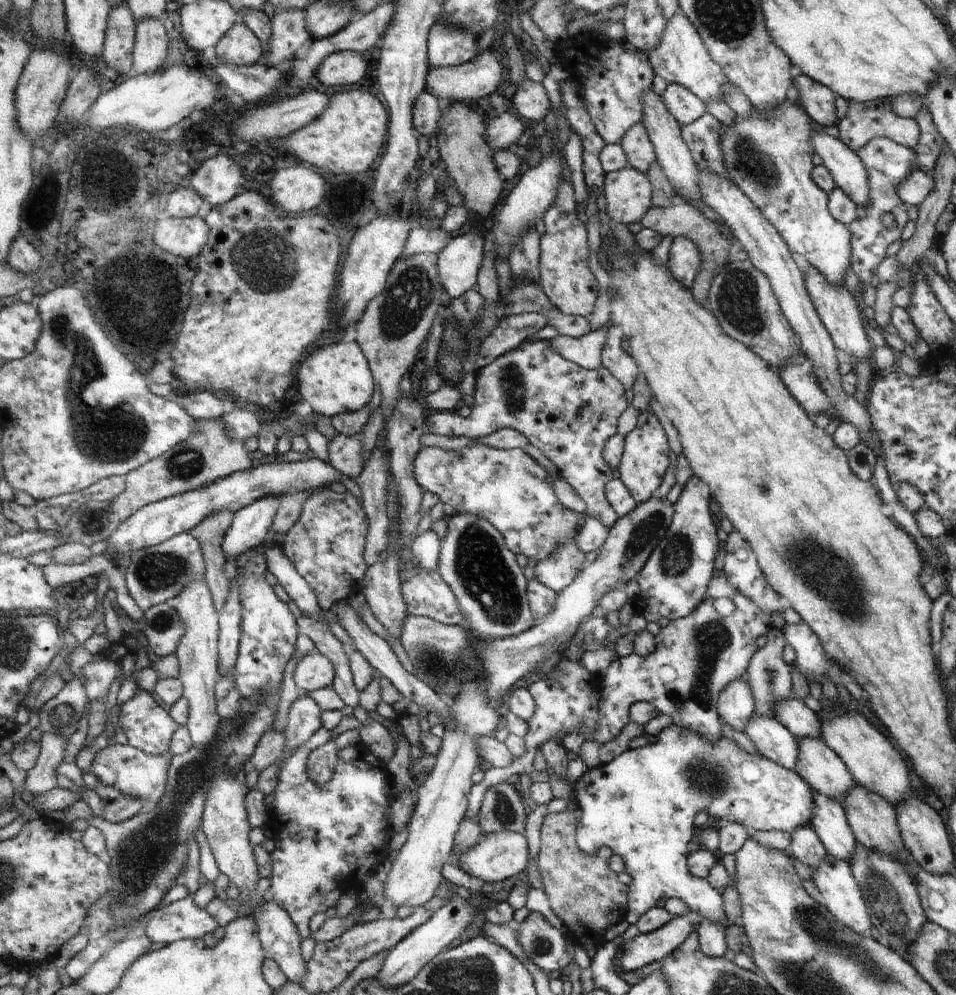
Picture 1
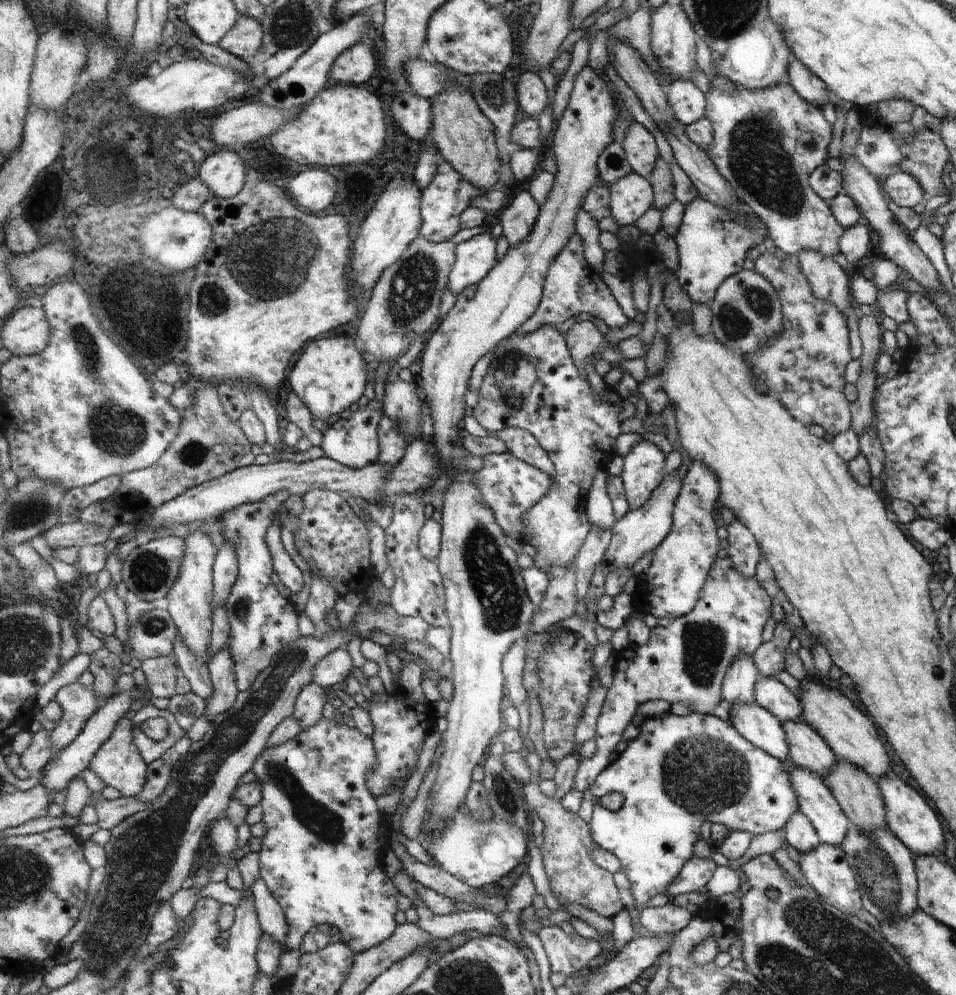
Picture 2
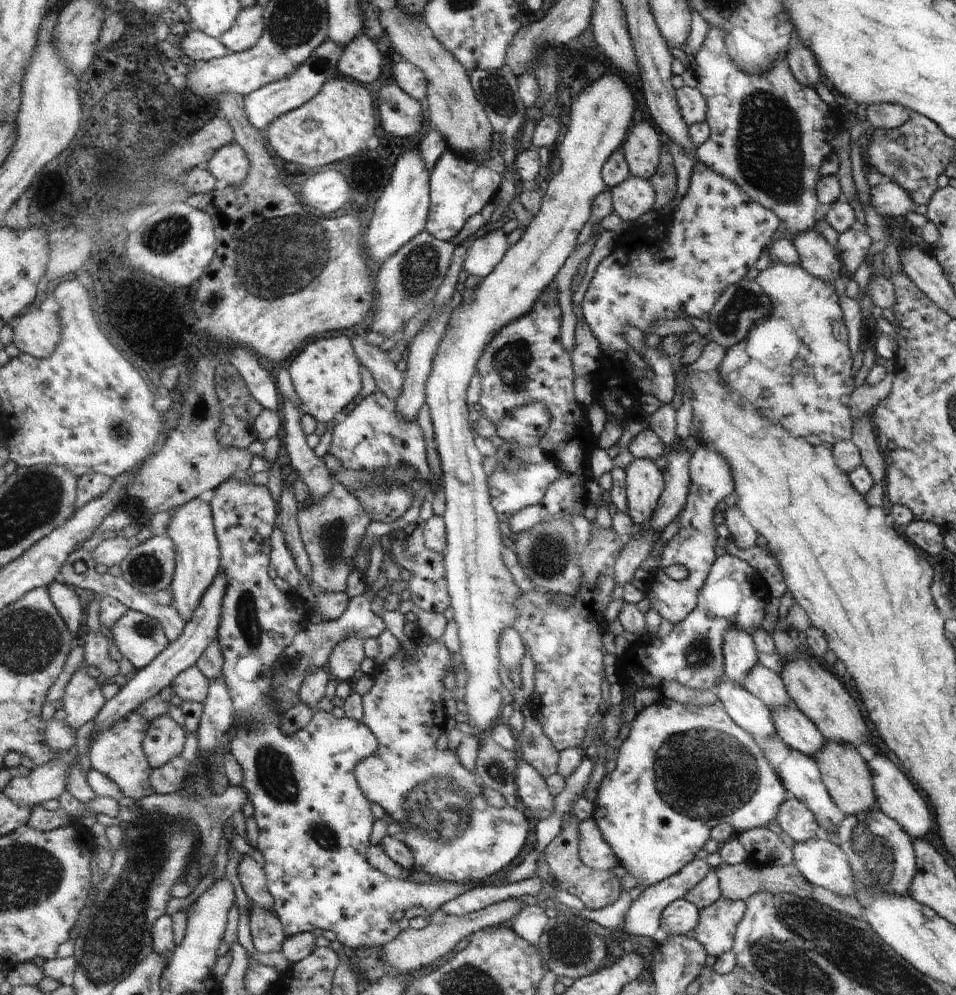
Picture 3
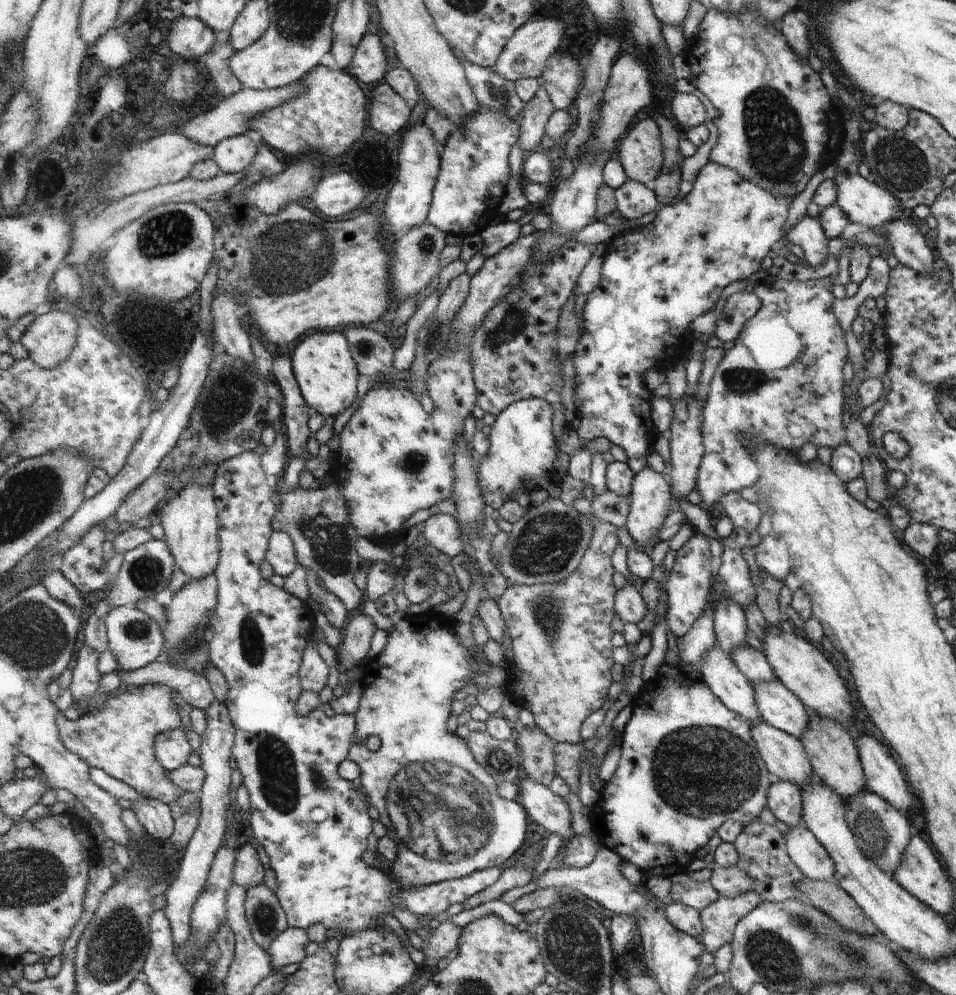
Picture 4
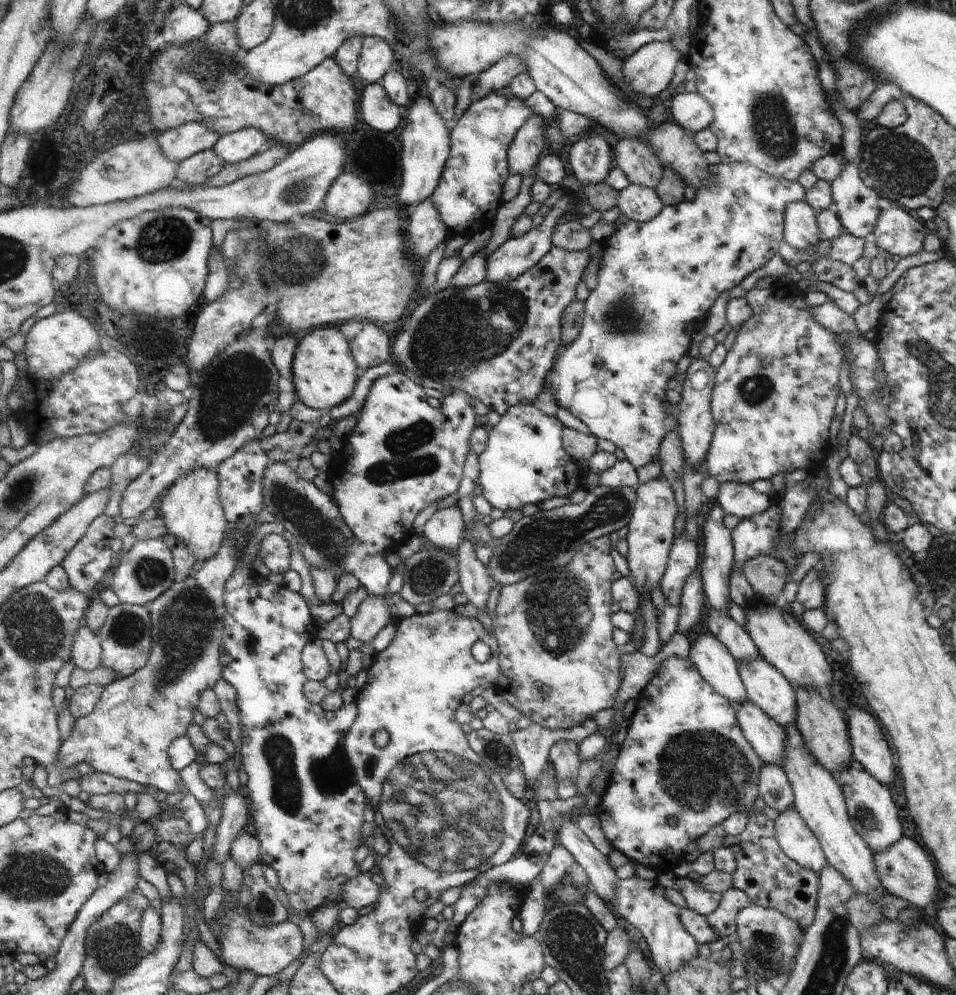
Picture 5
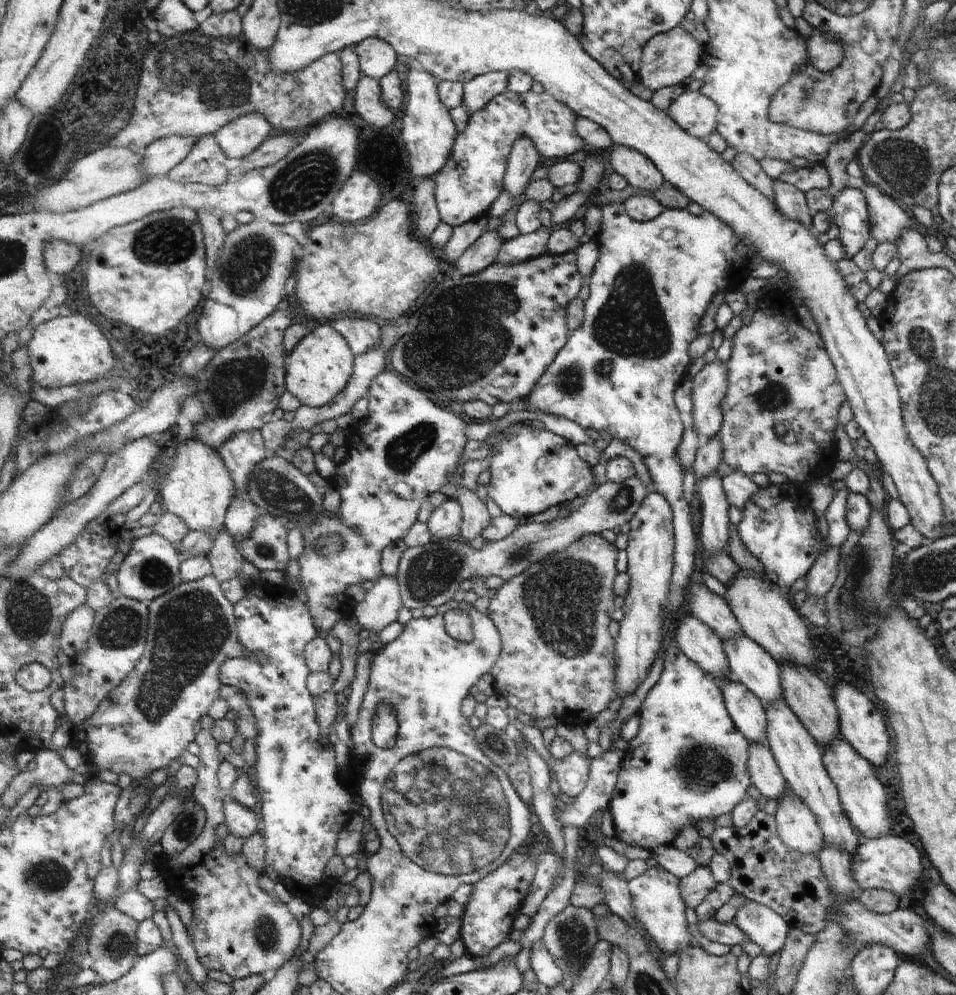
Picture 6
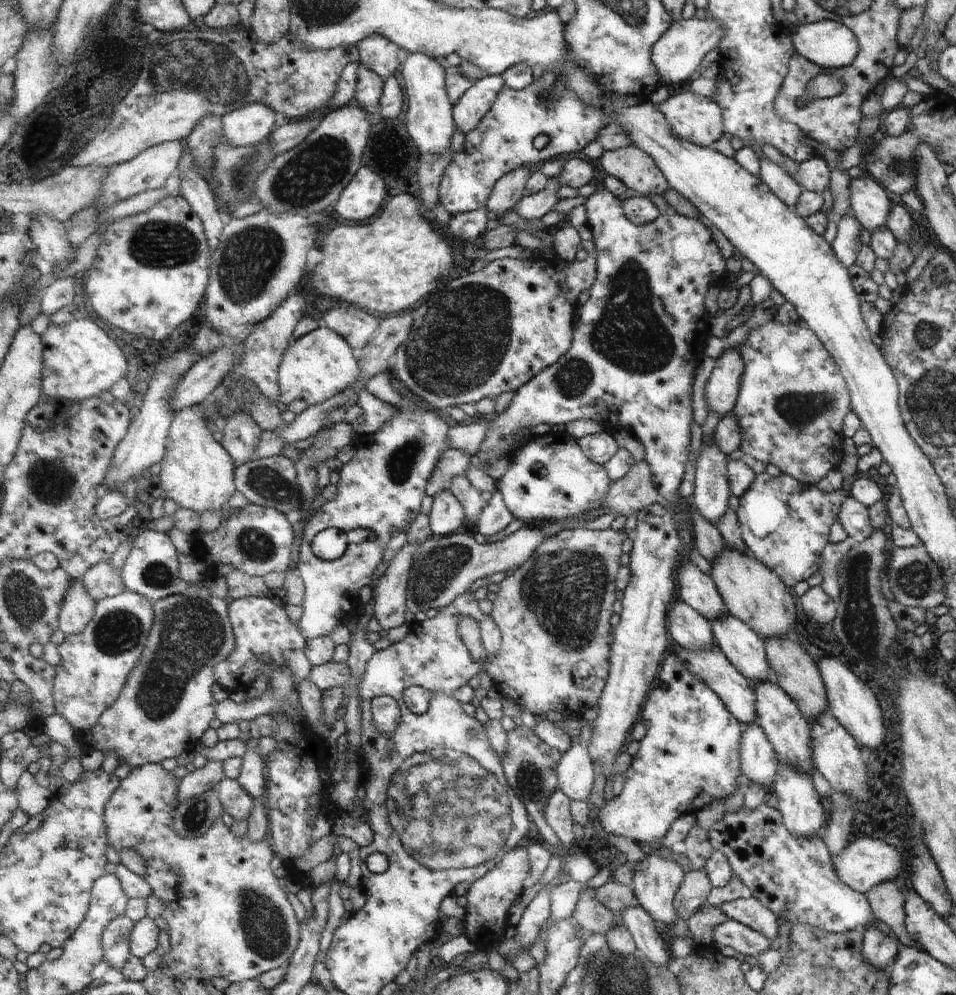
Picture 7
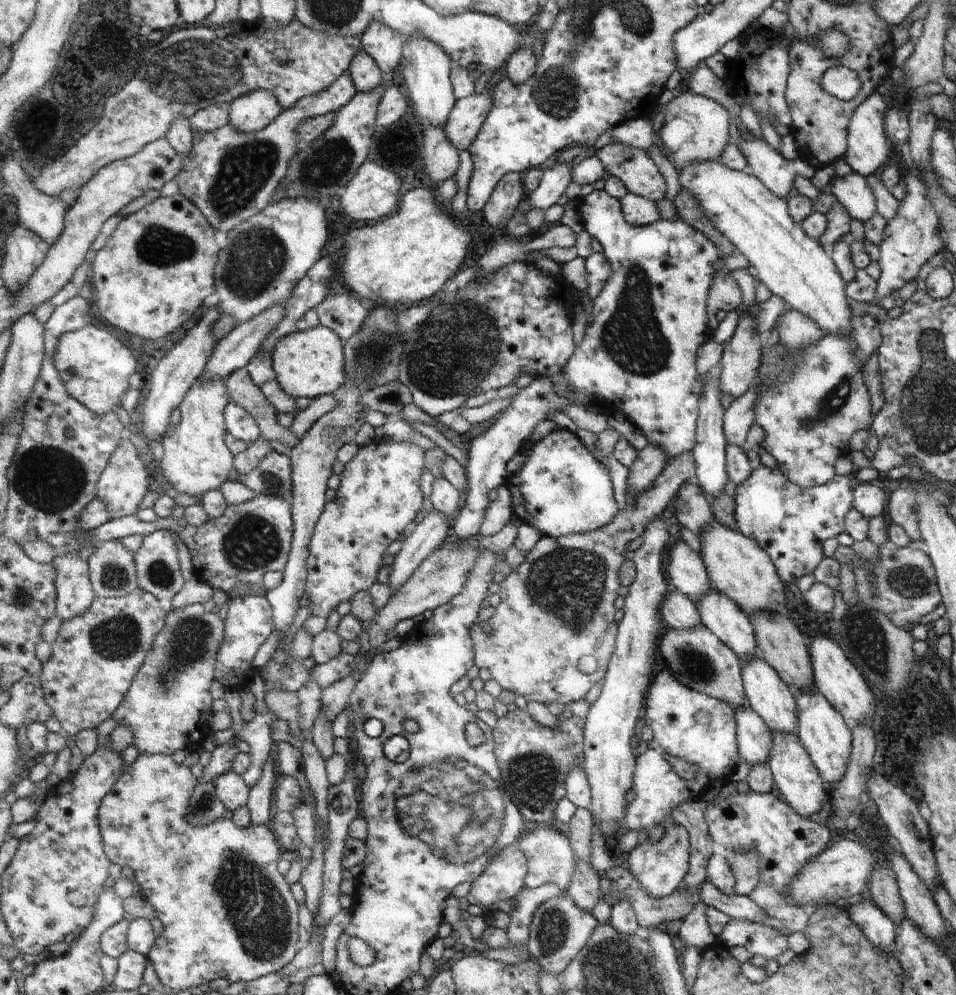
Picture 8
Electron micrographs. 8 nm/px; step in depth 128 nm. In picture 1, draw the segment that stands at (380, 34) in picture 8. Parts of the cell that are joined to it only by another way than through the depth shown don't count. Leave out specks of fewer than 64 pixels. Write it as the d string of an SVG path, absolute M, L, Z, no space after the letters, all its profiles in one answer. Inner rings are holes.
M340 51L323 58L315 72L315 78L325 87L353 86L361 82L369 72L369 62L363 54Z

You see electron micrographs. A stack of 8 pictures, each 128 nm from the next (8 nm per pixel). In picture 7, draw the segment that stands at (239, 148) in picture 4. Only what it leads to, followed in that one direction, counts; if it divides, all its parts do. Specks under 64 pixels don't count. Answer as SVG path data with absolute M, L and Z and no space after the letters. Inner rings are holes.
M261 101L231 111L222 118L227 143L234 147L265 143L274 132L275 116L277 111Z

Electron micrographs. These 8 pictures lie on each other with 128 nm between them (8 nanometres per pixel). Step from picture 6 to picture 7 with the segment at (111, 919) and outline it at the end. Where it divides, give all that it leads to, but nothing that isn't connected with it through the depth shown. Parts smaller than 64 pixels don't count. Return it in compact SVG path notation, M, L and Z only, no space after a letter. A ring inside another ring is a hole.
M123 916L113 919L102 934L104 959L121 972L132 955L131 933L134 926L134 920Z

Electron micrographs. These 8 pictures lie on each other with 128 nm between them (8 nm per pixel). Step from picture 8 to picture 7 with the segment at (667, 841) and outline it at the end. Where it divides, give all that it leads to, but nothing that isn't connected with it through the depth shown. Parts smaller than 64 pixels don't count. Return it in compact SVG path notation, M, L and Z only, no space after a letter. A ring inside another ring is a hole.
M659 853L647 854L646 859L635 863L631 887L640 902L640 906L656 920L657 924L667 926L677 922L680 916L674 902L678 890L682 888L683 881L686 880L686 870L680 865L679 861L664 857Z

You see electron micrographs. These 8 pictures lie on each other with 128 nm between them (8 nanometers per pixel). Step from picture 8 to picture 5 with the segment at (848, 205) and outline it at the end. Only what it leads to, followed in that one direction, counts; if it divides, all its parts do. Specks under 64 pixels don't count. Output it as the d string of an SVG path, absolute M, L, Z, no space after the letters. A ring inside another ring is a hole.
M882 202L880 212L877 214L877 220L870 233L870 239L875 242L878 250L886 252L889 256L897 255L903 259L923 250L922 241L928 230L922 223L921 220L909 216L907 212L897 205Z

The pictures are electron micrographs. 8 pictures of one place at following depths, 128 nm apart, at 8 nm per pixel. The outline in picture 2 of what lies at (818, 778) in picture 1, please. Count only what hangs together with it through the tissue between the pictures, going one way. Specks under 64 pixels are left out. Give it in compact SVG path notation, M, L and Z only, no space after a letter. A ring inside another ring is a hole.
M801 719L780 722L780 727L785 735L788 758L799 768L823 778L837 758L827 743Z

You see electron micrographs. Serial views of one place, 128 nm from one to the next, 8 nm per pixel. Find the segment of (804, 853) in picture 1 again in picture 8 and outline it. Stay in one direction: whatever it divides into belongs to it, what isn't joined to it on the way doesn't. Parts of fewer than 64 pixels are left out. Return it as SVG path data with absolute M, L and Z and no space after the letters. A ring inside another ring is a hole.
M748 706L734 709L735 738L739 756L745 764L766 763L772 740L765 723Z

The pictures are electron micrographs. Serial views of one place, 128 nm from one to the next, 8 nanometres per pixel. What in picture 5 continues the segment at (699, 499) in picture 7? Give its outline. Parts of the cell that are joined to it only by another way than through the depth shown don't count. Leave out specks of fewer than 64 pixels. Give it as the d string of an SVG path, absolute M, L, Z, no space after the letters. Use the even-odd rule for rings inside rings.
M713 503L711 511L703 524L703 560L702 560L702 578L703 591L705 592L706 607L711 610L717 610L721 614L729 614L728 602L729 583L732 578L733 548L731 546L730 530L725 528L722 519L725 512Z

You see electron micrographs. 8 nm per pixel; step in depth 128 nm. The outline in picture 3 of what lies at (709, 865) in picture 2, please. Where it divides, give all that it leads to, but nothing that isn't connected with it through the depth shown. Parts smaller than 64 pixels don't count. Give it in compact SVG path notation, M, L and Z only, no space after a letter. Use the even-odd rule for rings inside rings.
M695 859L689 863L681 872L670 876L653 886L647 886L639 890L639 896L634 899L626 914L625 924L621 930L633 934L633 936L649 937L655 941L662 941L668 937L667 932L662 929L661 919L665 908L676 900L683 899L690 890L697 886L703 877L713 870L704 859Z

